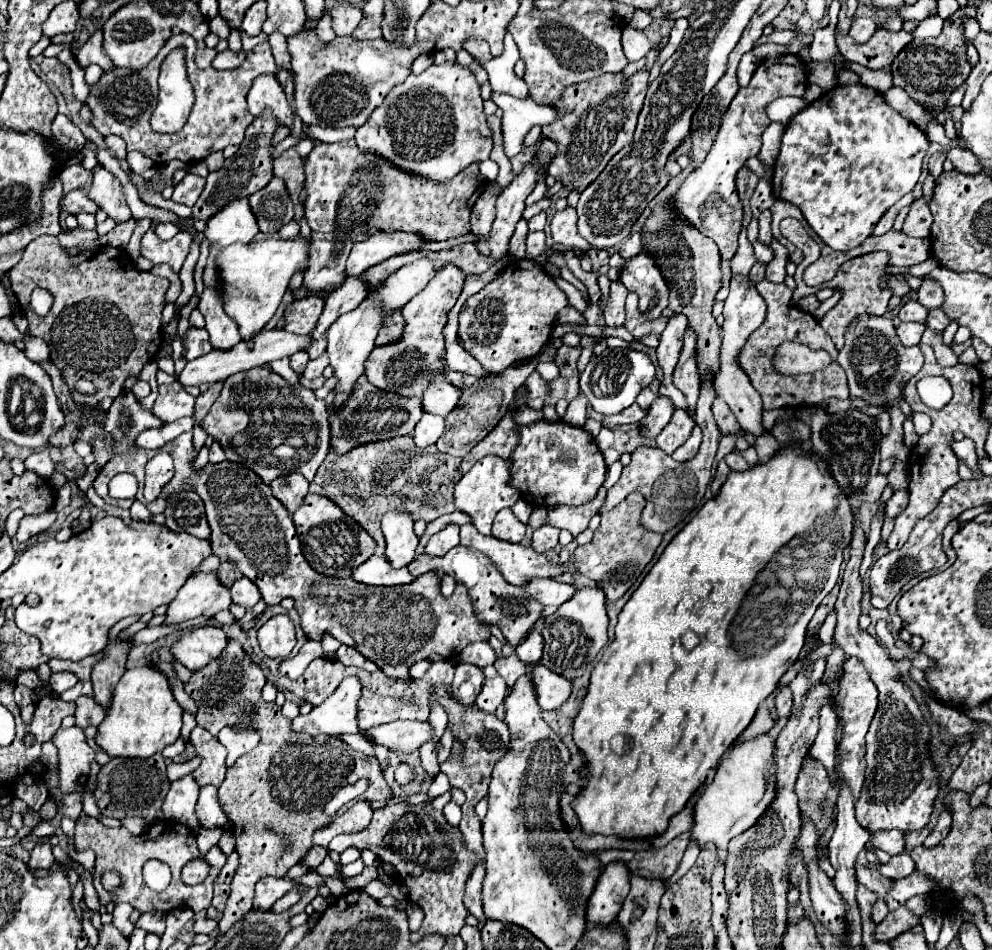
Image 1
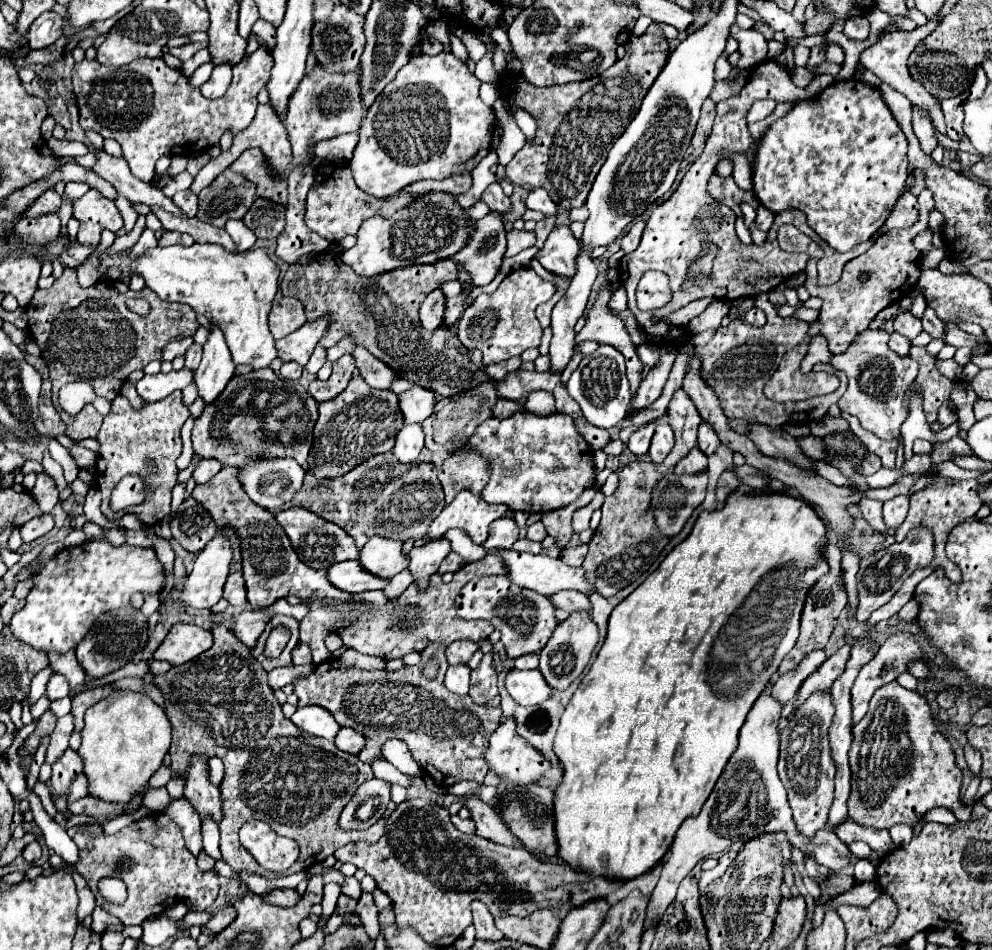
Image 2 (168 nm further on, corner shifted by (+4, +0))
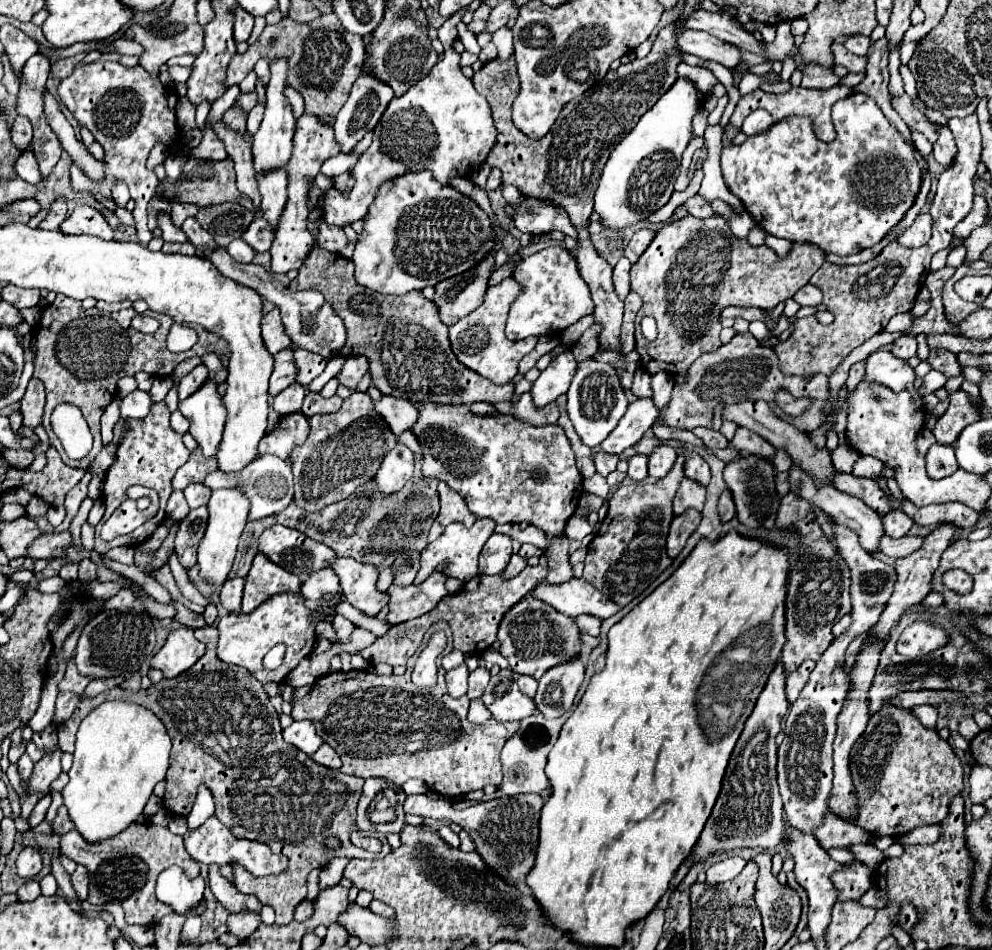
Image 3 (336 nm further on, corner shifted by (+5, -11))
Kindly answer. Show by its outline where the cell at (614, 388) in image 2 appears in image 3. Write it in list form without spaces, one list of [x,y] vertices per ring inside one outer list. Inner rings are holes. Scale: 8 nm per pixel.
[[[594,359],[578,363],[578,371],[568,389],[568,417],[588,447],[598,447],[610,435],[610,431],[618,425],[618,419],[626,413],[626,407],[626,391],[622,389],[620,377],[610,363],[598,363]]]

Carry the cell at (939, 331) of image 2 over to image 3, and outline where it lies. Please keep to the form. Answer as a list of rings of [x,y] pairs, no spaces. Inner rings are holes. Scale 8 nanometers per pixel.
[[[930,351],[928,363],[932,365],[932,369],[942,371],[946,377],[954,377],[960,373],[960,365],[952,351]]]

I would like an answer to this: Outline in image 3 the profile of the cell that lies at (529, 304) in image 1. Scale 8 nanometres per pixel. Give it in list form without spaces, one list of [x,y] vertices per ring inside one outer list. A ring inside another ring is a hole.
[[[508,277],[502,283],[498,283],[486,291],[484,303],[476,311],[462,317],[458,323],[450,325],[452,351],[458,357],[458,361],[462,365],[466,365],[468,369],[480,373],[482,377],[490,379],[496,385],[504,385],[510,379],[514,379],[518,373],[520,359],[524,355],[528,355],[538,343],[538,337],[530,337],[530,339],[522,339],[522,341],[514,343],[514,341],[506,339],[506,335],[504,335],[508,309],[520,293],[522,293],[522,285],[514,277]]]

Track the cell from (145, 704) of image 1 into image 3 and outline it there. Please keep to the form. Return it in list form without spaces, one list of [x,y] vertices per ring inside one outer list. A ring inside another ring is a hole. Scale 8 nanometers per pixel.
[[[106,701],[88,713],[78,729],[70,781],[62,789],[64,805],[86,841],[114,837],[142,815],[154,785],[166,777],[170,747],[164,723],[140,705]]]

